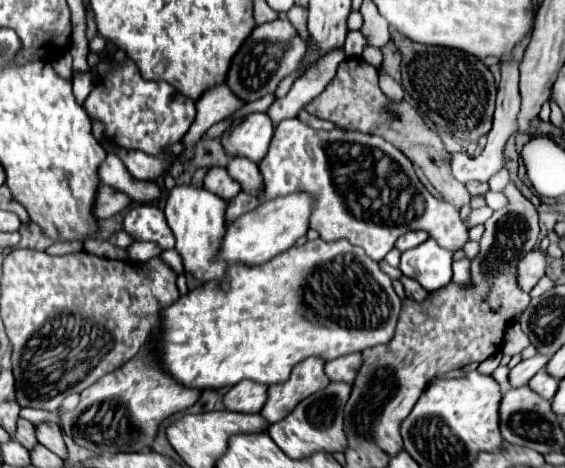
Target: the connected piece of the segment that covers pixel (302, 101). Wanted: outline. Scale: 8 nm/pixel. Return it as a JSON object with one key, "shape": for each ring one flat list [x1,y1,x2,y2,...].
{"shape":[[332,49,328,51,320,61,318,67,312,67,308,73,300,75,288,95,284,99,276,99,274,105,268,109,268,115,274,123,280,123,282,119,296,117,300,109,306,107,308,101,316,99,318,93,326,89,330,79,336,75,338,65,346,59,344,49]]}

